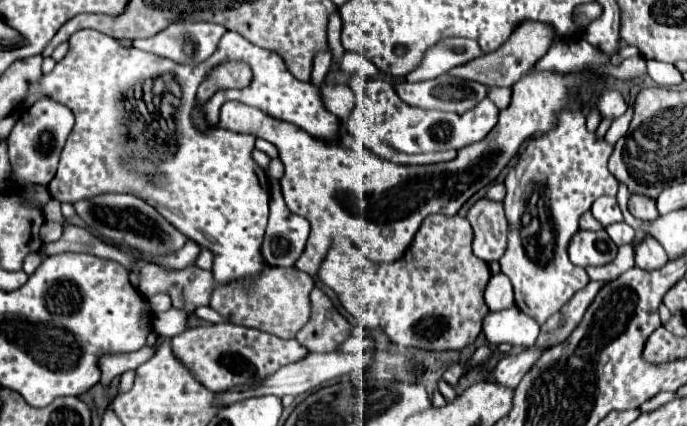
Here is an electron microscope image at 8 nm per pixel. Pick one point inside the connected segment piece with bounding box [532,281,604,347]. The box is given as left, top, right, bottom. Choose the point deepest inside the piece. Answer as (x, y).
(558, 327)

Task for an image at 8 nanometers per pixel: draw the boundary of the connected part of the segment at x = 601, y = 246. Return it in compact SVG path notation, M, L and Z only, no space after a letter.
M604 229L600 231L576 231L568 247L570 261L580 267L606 265L616 257L616 245Z

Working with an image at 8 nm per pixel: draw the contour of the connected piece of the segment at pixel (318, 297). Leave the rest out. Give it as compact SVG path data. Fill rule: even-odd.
M316 287L310 293L310 319L294 335L294 339L302 343L302 347L306 347L310 353L328 353L350 337L350 329L352 325Z

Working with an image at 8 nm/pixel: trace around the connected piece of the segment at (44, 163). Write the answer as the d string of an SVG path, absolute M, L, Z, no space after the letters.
M42 99L20 115L20 119L16 121L8 137L8 157L12 165L12 181L18 189L24 189L24 185L30 185L30 183L38 183L38 185L50 183L50 179L56 175L60 151L72 127L74 127L72 111L52 99Z

